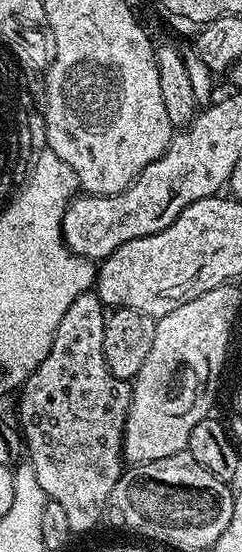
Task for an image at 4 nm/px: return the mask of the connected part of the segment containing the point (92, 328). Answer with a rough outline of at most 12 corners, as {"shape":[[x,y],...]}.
{"shape":[[80,293],[17,396],[36,481],[74,535],[124,470],[132,387]]}

